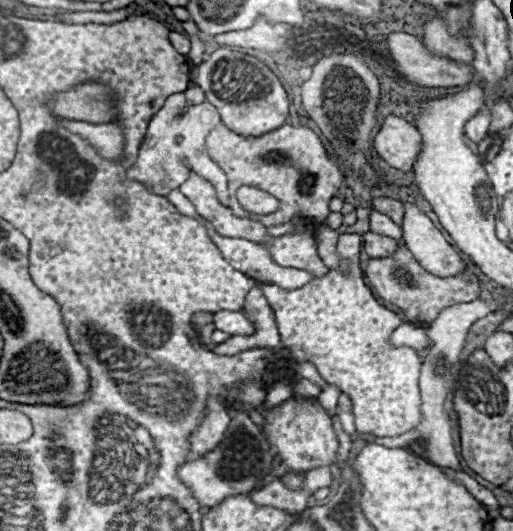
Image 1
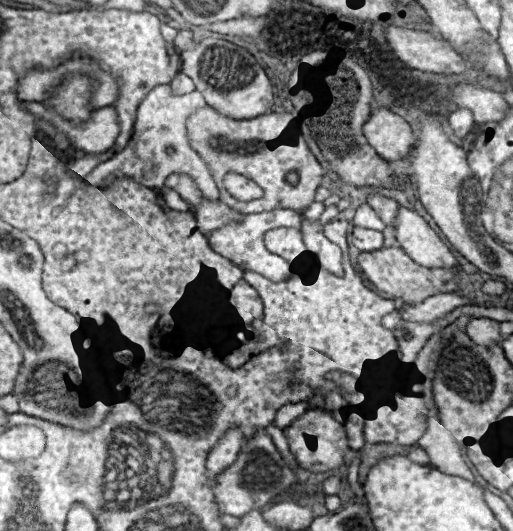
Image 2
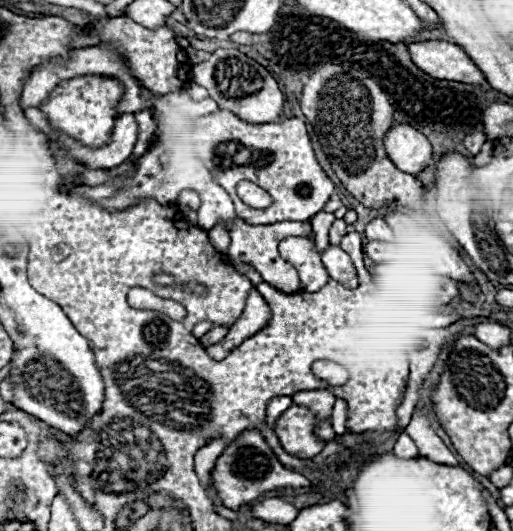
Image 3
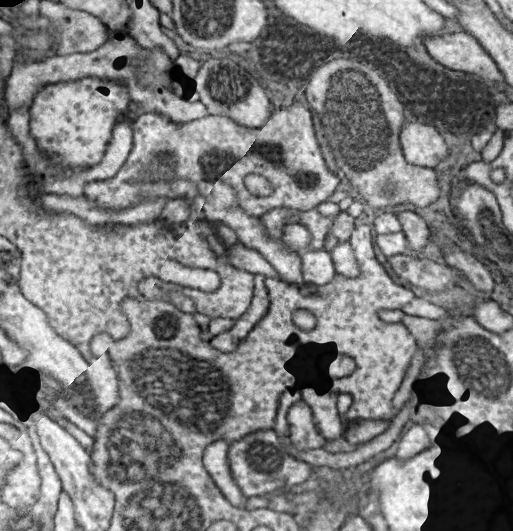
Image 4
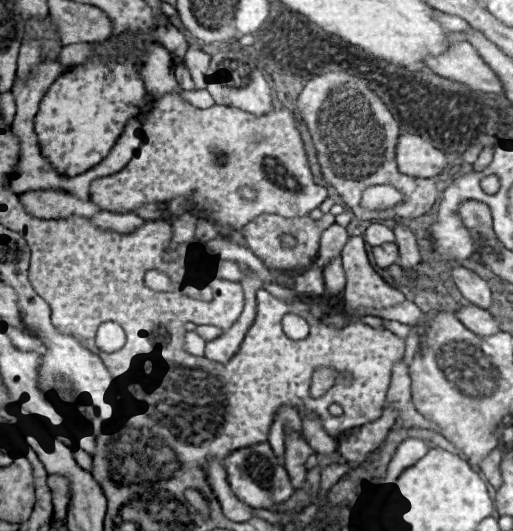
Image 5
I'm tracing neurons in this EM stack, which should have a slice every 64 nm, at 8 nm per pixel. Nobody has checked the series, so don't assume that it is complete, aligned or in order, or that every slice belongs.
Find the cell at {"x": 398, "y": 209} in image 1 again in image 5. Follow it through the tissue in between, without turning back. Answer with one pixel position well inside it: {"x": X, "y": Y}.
{"x": 408, "y": 244}

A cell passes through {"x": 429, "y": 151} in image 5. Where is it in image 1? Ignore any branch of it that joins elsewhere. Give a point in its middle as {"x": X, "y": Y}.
{"x": 398, "y": 141}

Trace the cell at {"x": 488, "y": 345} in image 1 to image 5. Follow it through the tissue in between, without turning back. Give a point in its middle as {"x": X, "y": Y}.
{"x": 478, "y": 319}

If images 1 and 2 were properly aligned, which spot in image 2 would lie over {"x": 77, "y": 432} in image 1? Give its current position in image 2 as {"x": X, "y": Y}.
{"x": 90, "y": 442}

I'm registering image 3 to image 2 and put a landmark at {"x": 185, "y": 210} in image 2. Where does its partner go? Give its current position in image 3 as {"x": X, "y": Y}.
{"x": 198, "y": 220}

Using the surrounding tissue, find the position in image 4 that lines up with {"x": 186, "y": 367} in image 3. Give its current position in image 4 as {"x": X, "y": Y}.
{"x": 194, "y": 358}

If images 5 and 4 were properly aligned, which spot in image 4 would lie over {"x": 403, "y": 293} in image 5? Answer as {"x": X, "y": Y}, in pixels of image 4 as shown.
{"x": 411, "y": 284}

